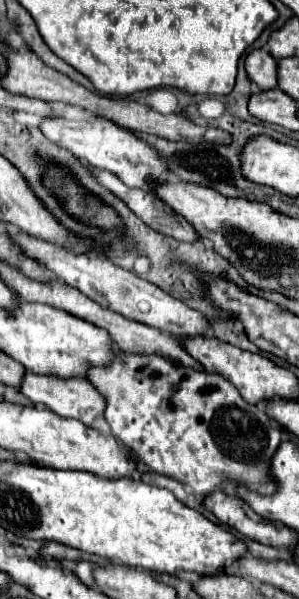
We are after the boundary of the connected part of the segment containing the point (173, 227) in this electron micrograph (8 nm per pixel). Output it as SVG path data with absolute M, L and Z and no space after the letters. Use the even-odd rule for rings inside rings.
M89 167L89 169L95 173L95 177L99 179L99 183L103 187L111 189L119 199L123 199L127 203L127 207L137 217L141 217L149 227L153 225L155 231L171 235L179 241L189 241L189 243L199 239L197 231L185 219L181 219L181 215L177 219L177 213L167 203L163 203L157 195L127 187L121 179L117 179L109 171L97 171L95 167Z

